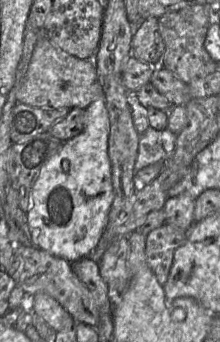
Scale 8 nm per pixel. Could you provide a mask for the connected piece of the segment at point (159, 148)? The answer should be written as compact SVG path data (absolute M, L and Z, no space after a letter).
M148 127L140 134L138 156L135 163L135 172L172 157L176 148L177 134L169 130L156 130Z

